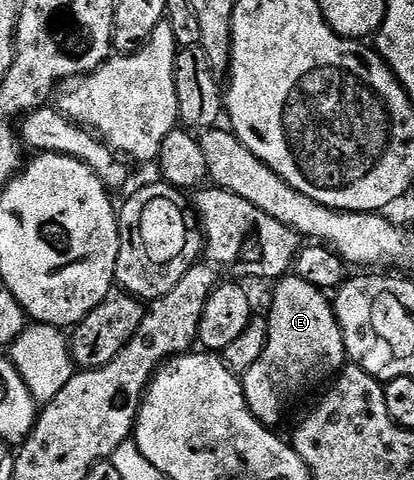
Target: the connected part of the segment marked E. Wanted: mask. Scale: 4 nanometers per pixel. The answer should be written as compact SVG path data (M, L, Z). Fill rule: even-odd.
M295 275L281 278L274 288L276 289L272 297L270 315L268 314L266 319L268 333L265 349L260 359L242 377L248 409L259 421L269 427L275 426L274 423L279 421L288 395L304 386L308 375L324 369L339 370L348 359L345 339L333 302L323 290Z

